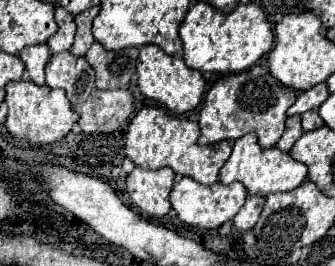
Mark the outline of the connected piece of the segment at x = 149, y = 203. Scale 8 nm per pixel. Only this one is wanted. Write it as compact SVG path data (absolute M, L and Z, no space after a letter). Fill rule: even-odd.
M136 167L128 177L128 195L134 205L148 217L164 217L170 211L170 191L176 173L172 169L140 169Z

